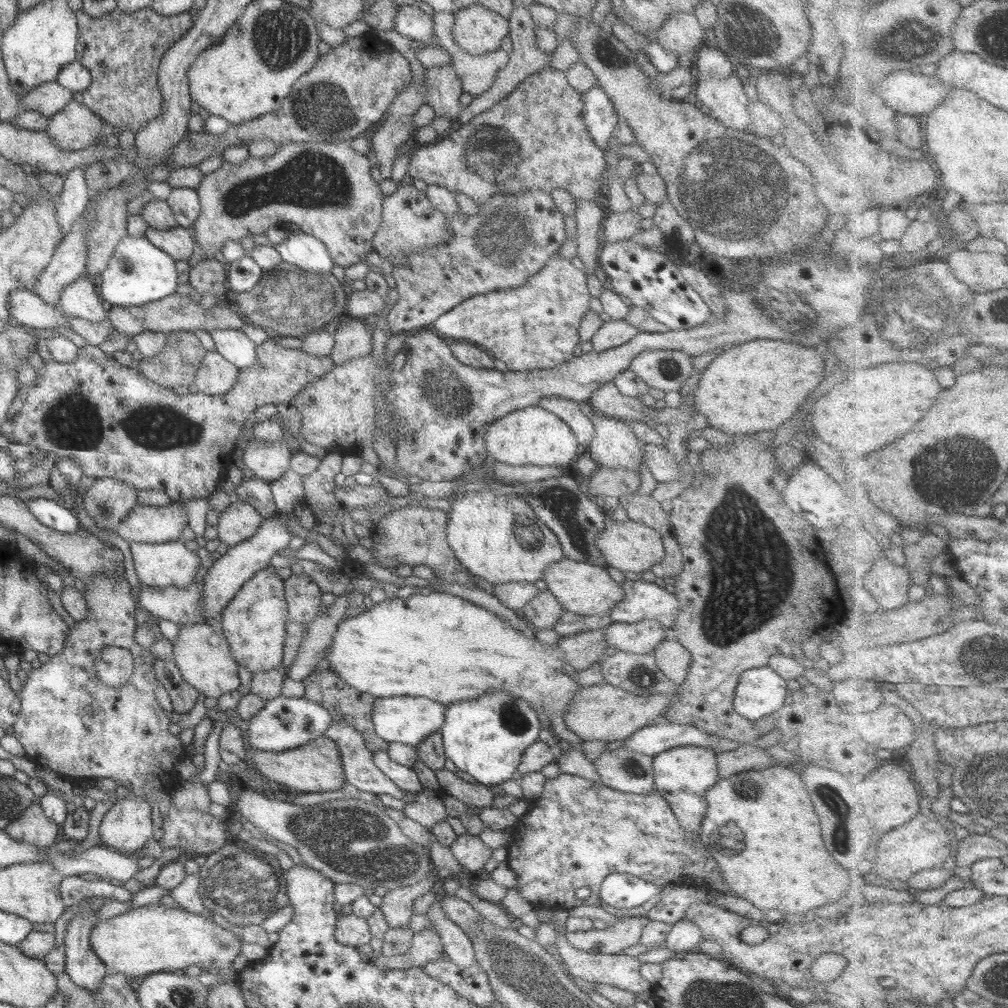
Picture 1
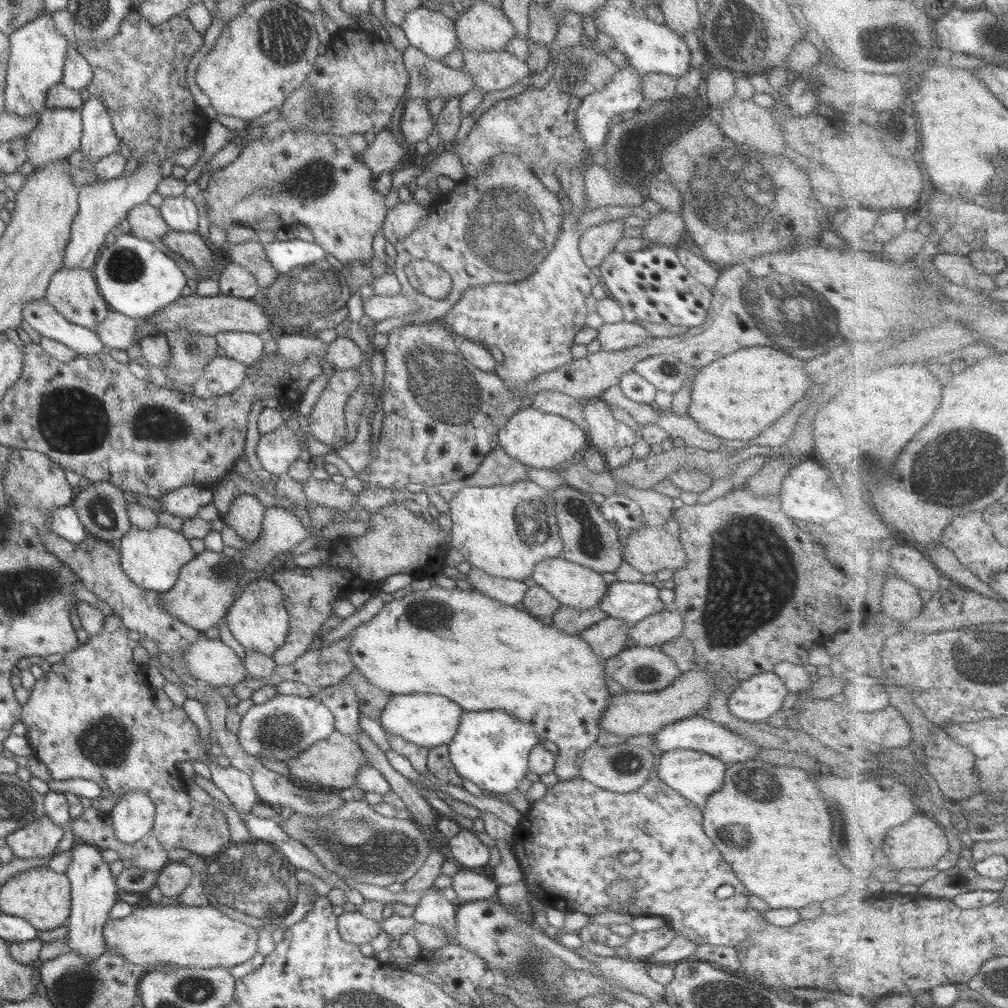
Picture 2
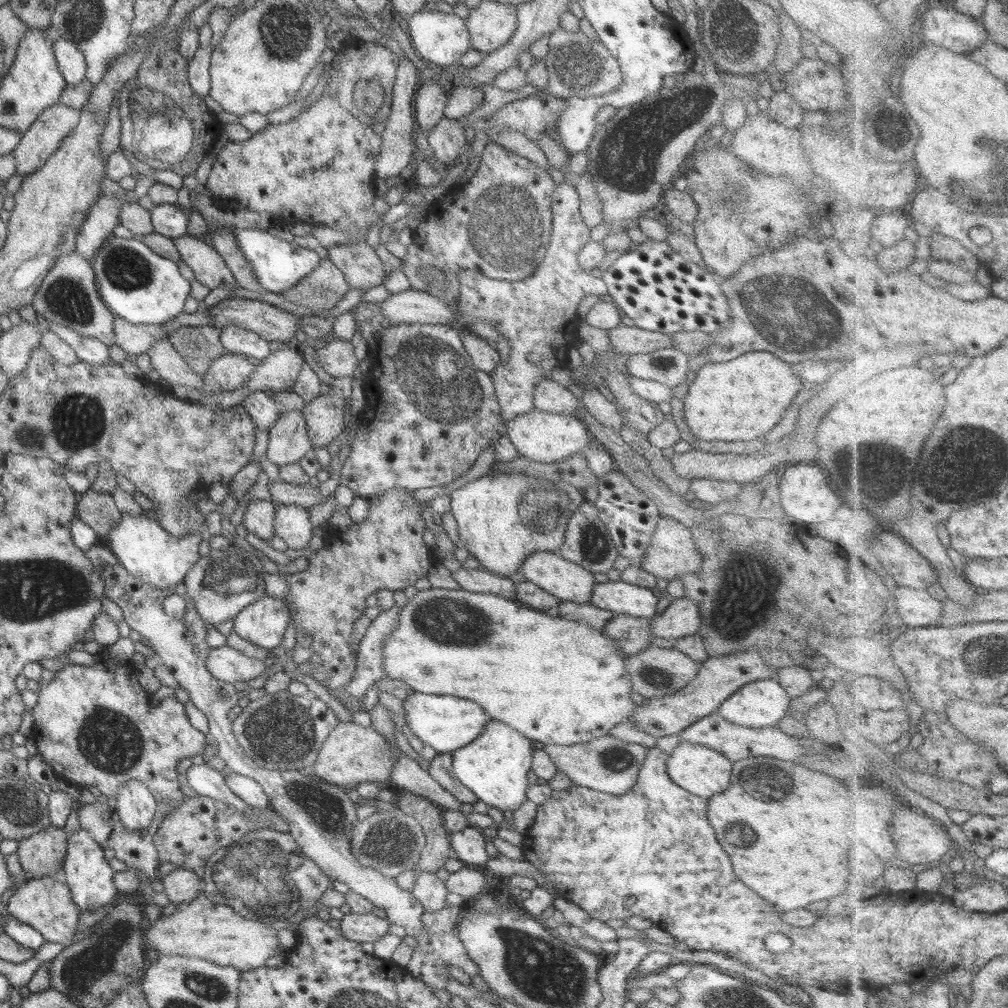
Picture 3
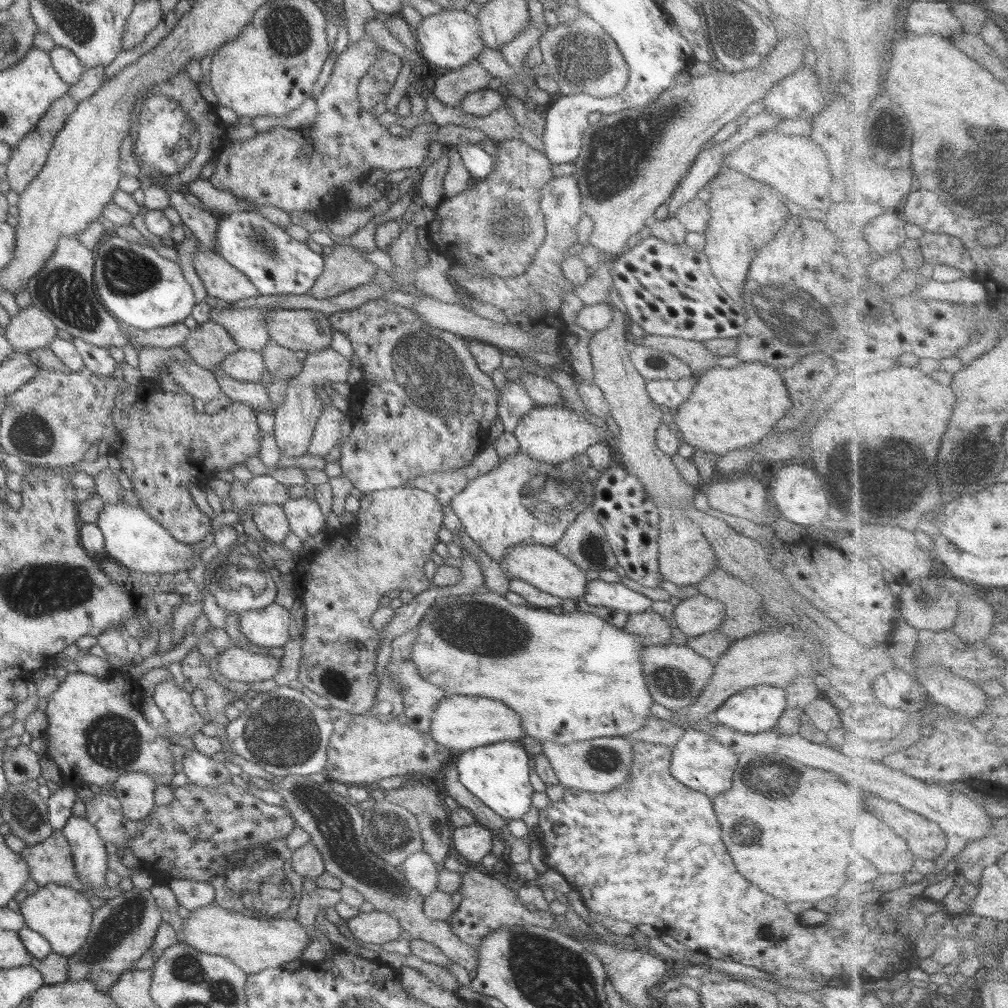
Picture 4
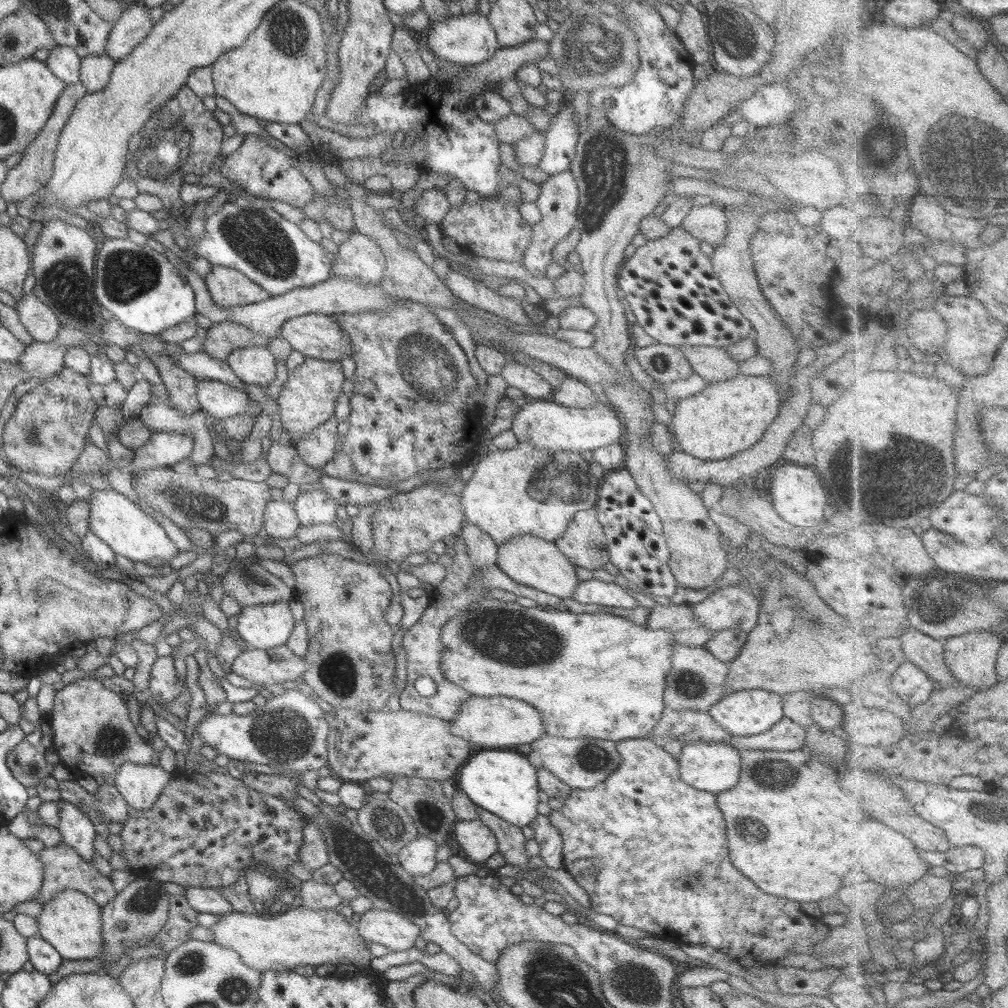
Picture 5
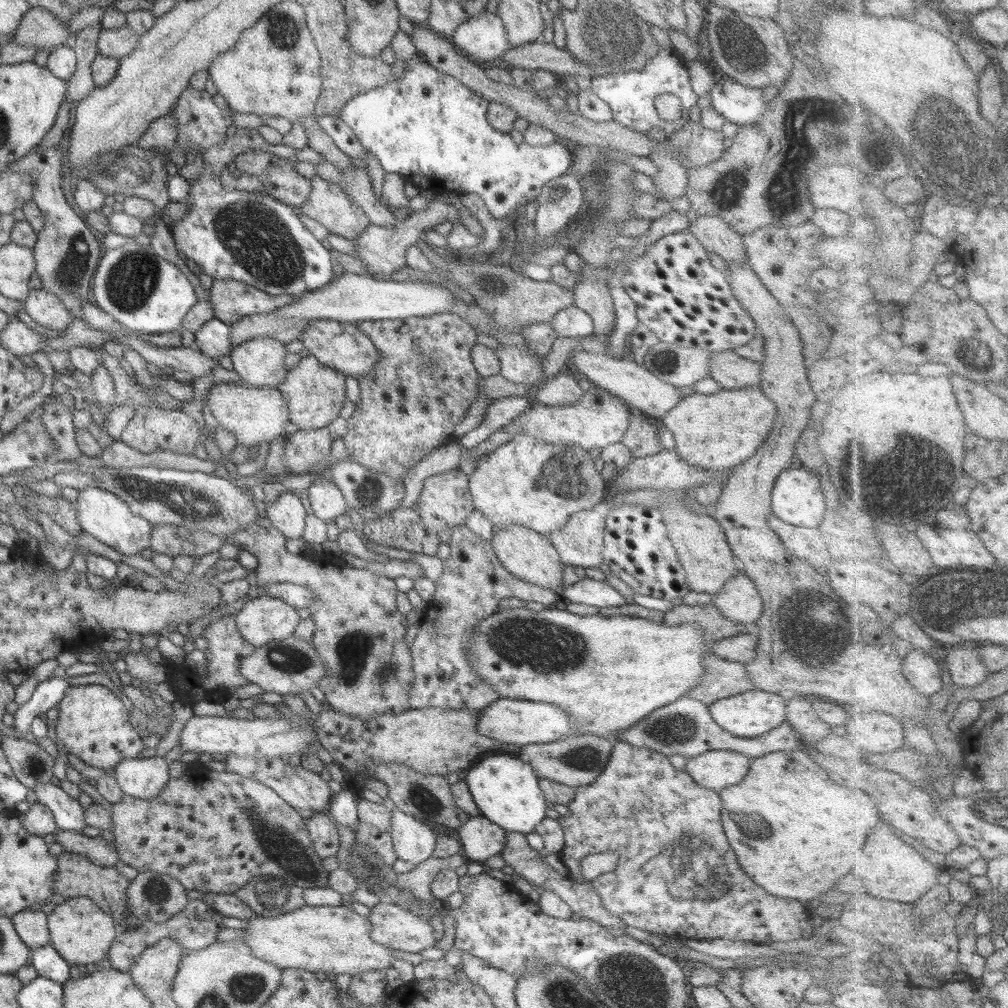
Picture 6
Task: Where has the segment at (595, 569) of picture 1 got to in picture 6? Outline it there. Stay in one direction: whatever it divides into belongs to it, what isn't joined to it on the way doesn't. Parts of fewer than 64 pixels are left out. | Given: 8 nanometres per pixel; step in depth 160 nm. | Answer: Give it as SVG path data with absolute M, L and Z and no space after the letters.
M510 524L494 529L491 545L504 569L514 577L558 593L564 588L562 576L565 564L554 545L543 534L525 526Z

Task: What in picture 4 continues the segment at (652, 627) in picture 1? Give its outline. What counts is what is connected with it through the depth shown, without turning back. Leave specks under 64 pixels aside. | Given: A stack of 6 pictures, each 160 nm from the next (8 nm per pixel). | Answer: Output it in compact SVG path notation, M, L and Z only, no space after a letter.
M698 593L680 599L673 613L673 621L680 628L680 632L684 632L687 637L697 637L711 630L718 630L725 608L716 599Z

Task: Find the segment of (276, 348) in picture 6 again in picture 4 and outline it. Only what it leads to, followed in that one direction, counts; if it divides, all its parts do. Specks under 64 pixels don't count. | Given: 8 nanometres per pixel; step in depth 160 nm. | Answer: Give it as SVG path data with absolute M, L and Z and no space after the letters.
M237 350L228 354L220 365L221 370L234 380L247 383L262 384L262 372L266 369L264 357L253 350Z

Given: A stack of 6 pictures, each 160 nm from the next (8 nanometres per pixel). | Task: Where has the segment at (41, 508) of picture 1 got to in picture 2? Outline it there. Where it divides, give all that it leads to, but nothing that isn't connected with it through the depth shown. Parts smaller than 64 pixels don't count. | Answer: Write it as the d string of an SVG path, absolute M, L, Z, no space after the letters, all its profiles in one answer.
M71 506L54 508L48 518L49 530L73 542L81 543L89 535L87 528L80 522L78 514Z

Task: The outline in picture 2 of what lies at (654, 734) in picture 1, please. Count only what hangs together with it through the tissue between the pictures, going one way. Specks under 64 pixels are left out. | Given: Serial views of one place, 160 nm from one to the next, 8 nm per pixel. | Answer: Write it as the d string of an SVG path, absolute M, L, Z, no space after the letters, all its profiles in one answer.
M699 716L688 717L680 722L674 722L670 726L664 726L662 730L655 734L653 743L663 753L670 750L695 750L711 754L727 764L750 760L750 758L754 758L756 753L763 750L757 744L753 744L753 741L745 738L745 736L728 731L726 727Z

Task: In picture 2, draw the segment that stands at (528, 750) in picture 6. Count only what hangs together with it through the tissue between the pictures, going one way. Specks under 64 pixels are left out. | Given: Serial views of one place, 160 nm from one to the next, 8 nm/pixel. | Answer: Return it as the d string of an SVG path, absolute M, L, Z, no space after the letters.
M627 742L614 746L600 746L595 743L581 754L580 777L598 785L601 789L616 793L620 797L623 794L637 791L646 783L659 760L658 756L644 746L632 745Z

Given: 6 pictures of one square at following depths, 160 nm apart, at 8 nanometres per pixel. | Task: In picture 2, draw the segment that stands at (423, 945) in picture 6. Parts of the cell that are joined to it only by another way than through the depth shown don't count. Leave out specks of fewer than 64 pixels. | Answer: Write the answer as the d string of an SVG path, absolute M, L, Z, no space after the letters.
M357 910L340 914L337 926L340 937L356 946L370 944L383 931L382 923L369 920Z

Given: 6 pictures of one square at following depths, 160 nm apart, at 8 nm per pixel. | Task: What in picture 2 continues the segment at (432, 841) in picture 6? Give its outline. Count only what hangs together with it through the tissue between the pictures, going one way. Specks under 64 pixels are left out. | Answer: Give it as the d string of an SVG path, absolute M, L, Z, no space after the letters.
M431 888L426 891L428 894L420 899L412 915L413 918L421 924L442 929L448 935L449 943L456 944L455 913L457 903L448 901L440 893L432 893Z

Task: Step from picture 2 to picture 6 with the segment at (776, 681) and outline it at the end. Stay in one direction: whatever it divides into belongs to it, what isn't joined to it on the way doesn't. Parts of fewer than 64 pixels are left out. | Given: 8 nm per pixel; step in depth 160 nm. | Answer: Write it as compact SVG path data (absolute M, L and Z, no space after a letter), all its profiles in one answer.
M752 689L732 695L730 698L721 698L709 706L710 714L715 722L734 736L751 739L774 730L785 722L787 700L780 695Z

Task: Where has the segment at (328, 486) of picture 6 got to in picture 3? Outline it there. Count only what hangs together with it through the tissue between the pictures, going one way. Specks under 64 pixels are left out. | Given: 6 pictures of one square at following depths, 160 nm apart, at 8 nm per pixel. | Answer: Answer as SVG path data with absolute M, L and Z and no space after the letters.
M295 505L275 506L275 534L288 548L305 549L312 538L312 523L308 509Z

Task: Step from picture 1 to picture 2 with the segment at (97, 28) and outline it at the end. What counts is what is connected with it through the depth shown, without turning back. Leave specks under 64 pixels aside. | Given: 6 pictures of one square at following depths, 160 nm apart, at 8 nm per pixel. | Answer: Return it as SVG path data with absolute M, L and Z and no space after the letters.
M137 9L124 18L118 34L114 34L108 42L94 46L78 43L77 51L90 63L93 70L90 95L100 98L102 105L108 110L115 133L138 156L138 164L143 161L139 156L144 153L156 152L164 162L188 147L193 140L202 140L205 128L211 120L204 115L204 110L196 106L185 77L186 66L202 45L203 35L194 30L190 20L183 14L170 18L160 26L154 26L148 24Z

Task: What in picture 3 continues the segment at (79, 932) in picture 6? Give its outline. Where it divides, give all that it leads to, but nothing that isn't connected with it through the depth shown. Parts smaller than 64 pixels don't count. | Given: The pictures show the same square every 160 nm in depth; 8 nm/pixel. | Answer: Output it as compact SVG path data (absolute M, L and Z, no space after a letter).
M61 876L29 878L25 884L16 888L4 910L19 922L27 923L28 926L38 930L47 943L57 945L70 942L71 945L74 936L78 934L79 928L77 926L81 913L72 900L70 887Z

